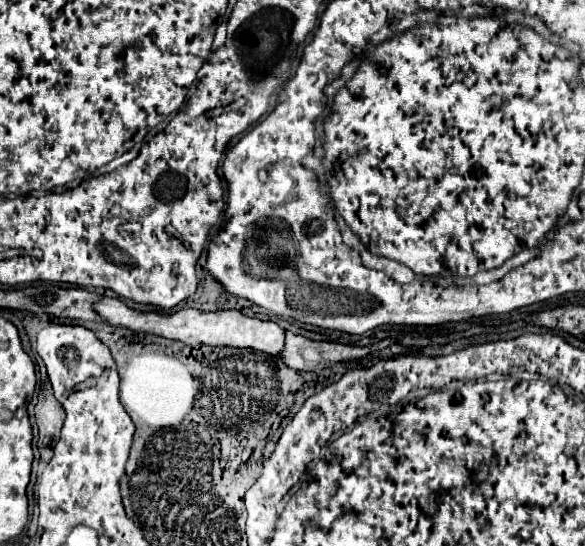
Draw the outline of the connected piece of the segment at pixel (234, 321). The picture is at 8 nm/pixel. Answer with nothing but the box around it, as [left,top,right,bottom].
[94,297,284,355]

